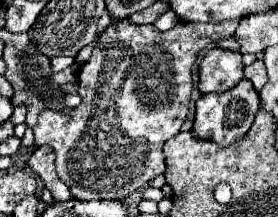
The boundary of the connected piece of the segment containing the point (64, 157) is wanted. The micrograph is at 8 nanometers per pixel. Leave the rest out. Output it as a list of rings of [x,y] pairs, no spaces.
[[[119,21],[109,25],[99,37],[99,49],[93,49],[87,63],[79,69],[79,97],[81,105],[63,115],[61,111],[43,109],[33,127],[35,147],[51,145],[57,159],[55,169],[59,179],[69,187],[71,195],[81,201],[91,199],[125,199],[129,193],[141,189],[147,181],[165,171],[163,143],[181,131],[189,113],[191,99],[191,67],[201,49],[211,41],[231,37],[237,21],[223,21],[219,25],[187,25],[177,23],[173,33],[161,33],[153,25],[133,25]]]

